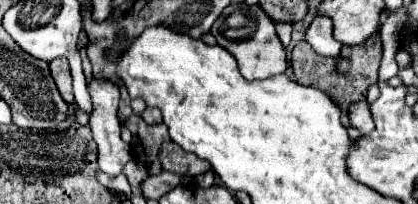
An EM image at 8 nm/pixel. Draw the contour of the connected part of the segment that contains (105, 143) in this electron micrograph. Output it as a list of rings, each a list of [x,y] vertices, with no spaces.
[[[93,79],[89,83],[89,93],[93,99],[93,113],[89,119],[89,127],[93,131],[93,139],[99,147],[99,169],[105,171],[111,179],[121,175],[127,161],[133,159],[131,145],[123,143],[119,137],[121,123],[117,121],[117,105],[119,105],[119,89],[109,81]]]

